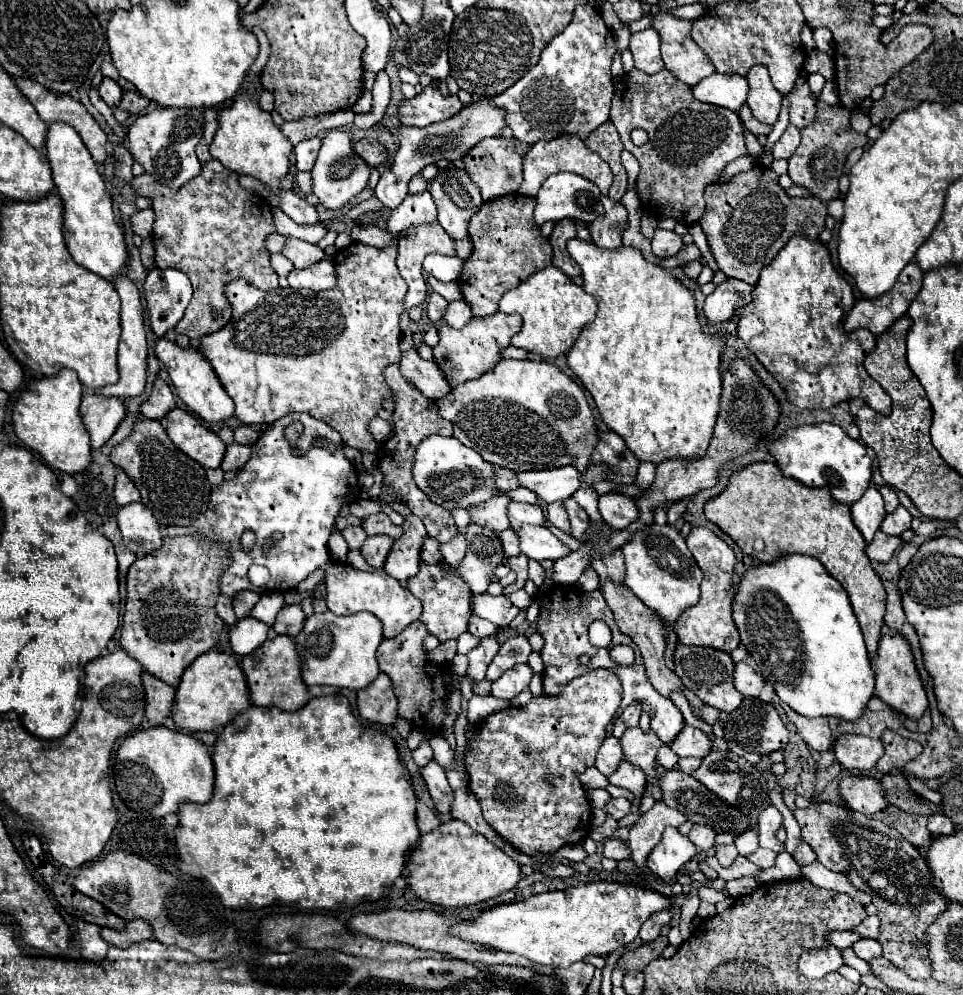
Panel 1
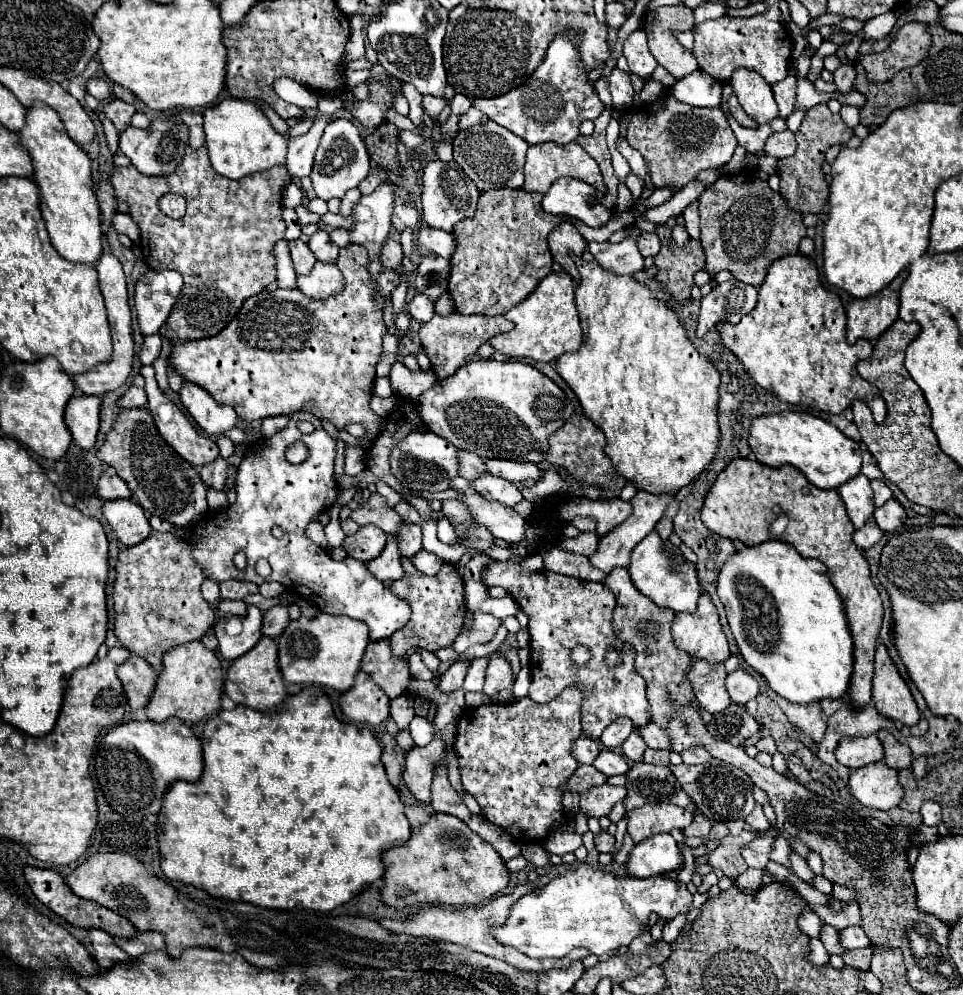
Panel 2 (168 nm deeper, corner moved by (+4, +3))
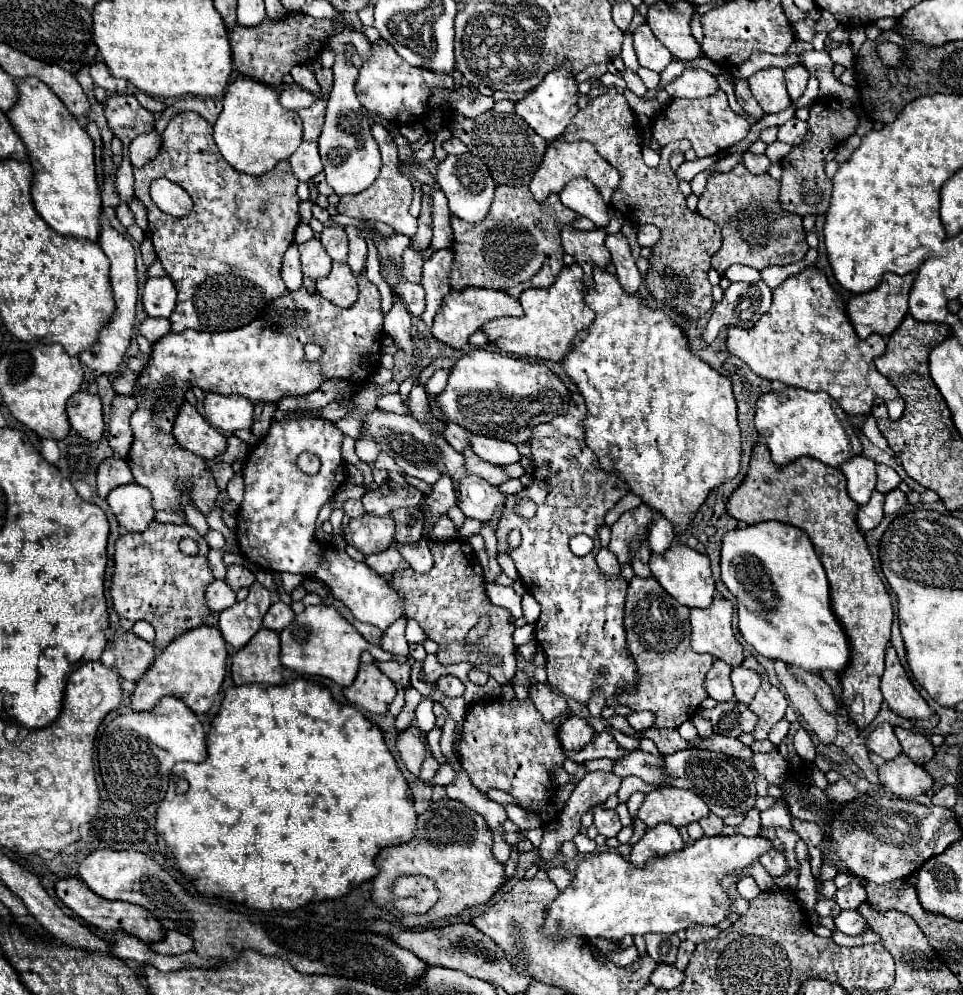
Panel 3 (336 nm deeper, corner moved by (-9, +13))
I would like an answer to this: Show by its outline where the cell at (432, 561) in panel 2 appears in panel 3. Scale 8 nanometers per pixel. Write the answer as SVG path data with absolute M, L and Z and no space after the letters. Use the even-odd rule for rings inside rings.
M420 539L418 543L410 543L410 545L402 545L396 543L398 551L402 553L402 557L410 563L410 567L418 573L426 573L432 567L432 553L428 549L428 539Z

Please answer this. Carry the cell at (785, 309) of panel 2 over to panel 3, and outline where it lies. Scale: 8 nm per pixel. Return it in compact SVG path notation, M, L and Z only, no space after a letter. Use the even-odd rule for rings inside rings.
M806 267L800 275L788 277L782 285L774 289L774 299L772 307L762 319L748 331L740 327L730 327L728 329L728 351L730 355L738 357L744 361L756 375L770 379L770 381L780 381L790 387L800 387L808 391L826 391L838 405L848 413L848 415L868 415L872 411L874 399L882 399L888 407L890 419L898 421L904 413L904 401L898 395L898 391L886 381L884 375L880 375L874 367L874 359L884 355L886 351L886 341L884 337L868 337L860 339L854 331L854 327L848 321L846 315L846 305L842 297L830 287L826 275L816 269L816 267Z

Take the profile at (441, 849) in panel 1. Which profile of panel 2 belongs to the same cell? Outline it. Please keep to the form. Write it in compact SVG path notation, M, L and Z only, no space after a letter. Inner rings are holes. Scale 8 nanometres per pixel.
M435 813L425 825L413 829L411 839L383 853L385 863L385 887L381 891L383 903L403 909L421 905L477 905L501 893L509 883L509 871L499 853L477 837L461 819ZM409 889L409 897L401 897L401 891Z

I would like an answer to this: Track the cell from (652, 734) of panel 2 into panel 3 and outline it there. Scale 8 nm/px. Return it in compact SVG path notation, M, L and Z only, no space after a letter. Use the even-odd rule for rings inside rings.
M640 711L640 713L630 713L626 715L626 721L630 723L632 729L636 731L644 731L650 729L654 725L654 715L650 711Z

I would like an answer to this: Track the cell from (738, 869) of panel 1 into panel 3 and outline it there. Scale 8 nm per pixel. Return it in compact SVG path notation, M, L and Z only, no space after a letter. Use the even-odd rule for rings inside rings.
M852 879L850 885L836 891L834 901L840 909L856 909L860 903L866 901L866 891L858 879Z

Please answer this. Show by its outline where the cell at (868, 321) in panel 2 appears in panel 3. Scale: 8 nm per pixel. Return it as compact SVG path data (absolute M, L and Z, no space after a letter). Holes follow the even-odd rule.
M886 273L882 283L868 291L868 293L860 293L854 295L848 303L846 303L846 315L852 323L852 327L856 329L858 337L866 339L872 333L878 333L882 337L892 335L898 325L902 323L902 319L908 315L908 293L912 289L912 283L916 279L916 273L906 273L906 275L894 275L894 273Z

